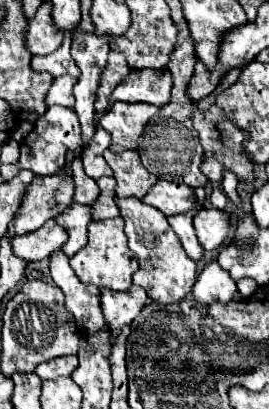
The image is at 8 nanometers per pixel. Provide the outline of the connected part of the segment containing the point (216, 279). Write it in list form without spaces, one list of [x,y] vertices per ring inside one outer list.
[[[217,261],[205,265],[197,283],[193,285],[193,299],[201,301],[203,305],[211,305],[215,301],[227,305],[229,301],[233,301],[235,293],[237,293],[235,281],[217,265]]]

